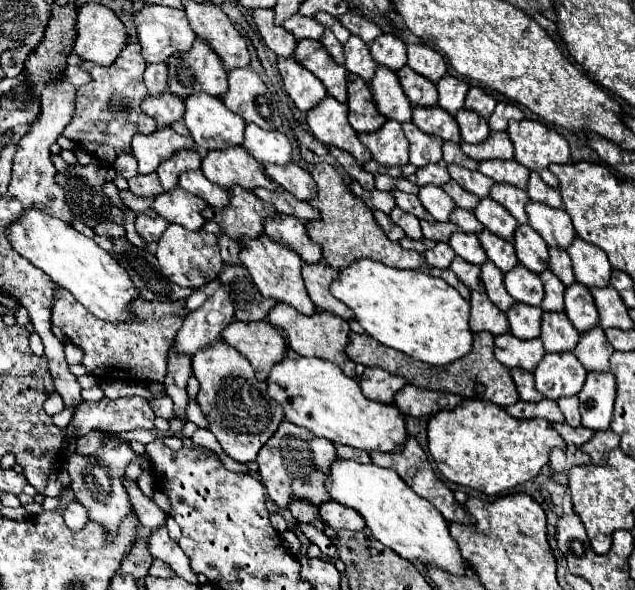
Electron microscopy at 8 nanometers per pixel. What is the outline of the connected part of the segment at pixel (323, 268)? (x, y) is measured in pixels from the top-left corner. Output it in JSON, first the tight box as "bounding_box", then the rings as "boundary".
{"bounding_box":[302,263,352,319],"boundary":[[[304,263],[302,265],[302,277],[308,289],[308,295],[312,299],[312,303],[322,309],[322,311],[330,311],[342,319],[352,319],[352,311],[338,301],[330,291],[330,283],[338,277],[338,271],[326,263]]]}

